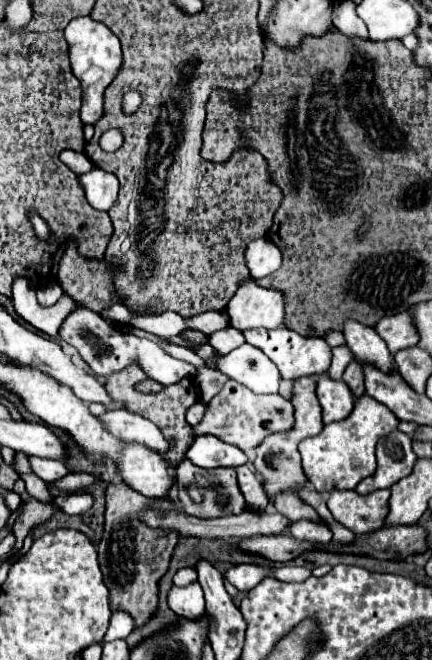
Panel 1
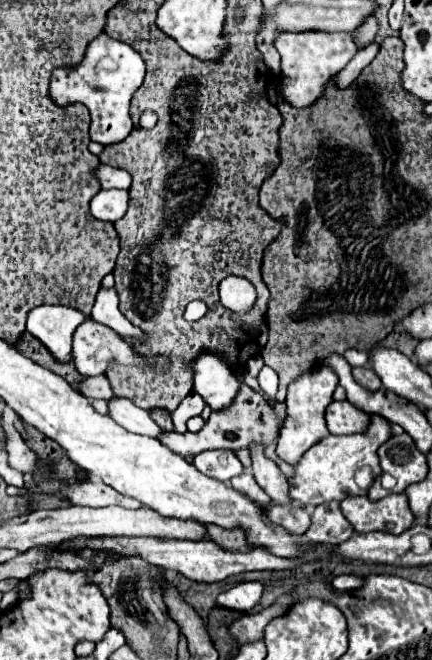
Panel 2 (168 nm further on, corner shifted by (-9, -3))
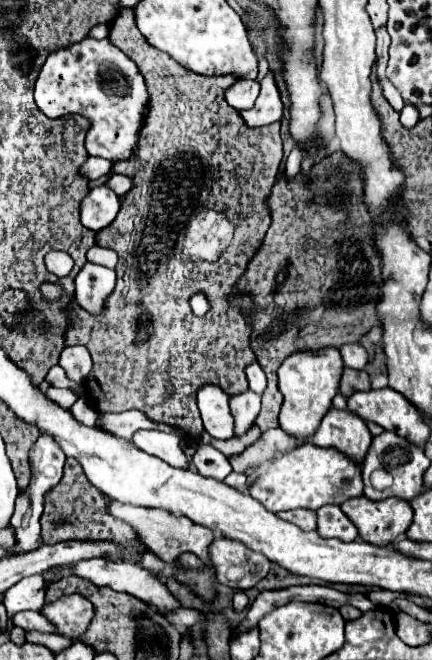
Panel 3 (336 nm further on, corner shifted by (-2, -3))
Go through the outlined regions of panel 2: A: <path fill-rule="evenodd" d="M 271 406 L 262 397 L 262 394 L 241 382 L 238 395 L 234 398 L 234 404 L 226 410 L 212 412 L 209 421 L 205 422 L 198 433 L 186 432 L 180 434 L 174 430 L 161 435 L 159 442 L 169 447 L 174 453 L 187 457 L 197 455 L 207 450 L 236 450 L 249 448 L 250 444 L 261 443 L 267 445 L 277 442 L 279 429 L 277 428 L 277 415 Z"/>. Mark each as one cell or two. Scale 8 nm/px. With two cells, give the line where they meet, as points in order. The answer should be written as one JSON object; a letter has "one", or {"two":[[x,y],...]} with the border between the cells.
{"A":"one"}

